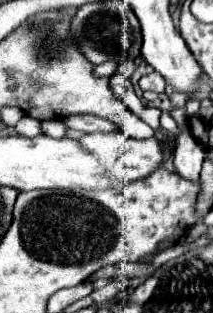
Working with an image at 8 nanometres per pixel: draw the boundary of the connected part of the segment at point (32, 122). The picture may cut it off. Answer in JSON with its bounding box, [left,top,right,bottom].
[16,115,42,137]

